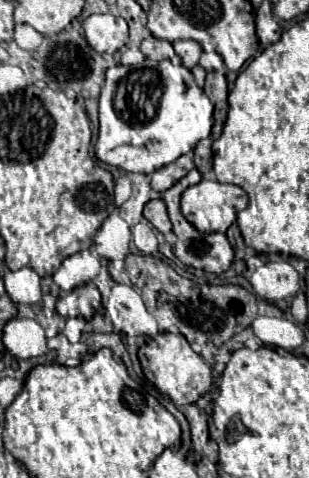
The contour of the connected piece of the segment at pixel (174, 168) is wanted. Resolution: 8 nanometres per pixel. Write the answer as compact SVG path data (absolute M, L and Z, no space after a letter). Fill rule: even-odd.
M190 153L188 155L182 155L174 163L170 163L166 167L160 167L158 171L154 171L150 185L152 185L154 191L160 191L162 193L162 191L170 189L176 181L180 181L192 167L194 167L192 155Z

